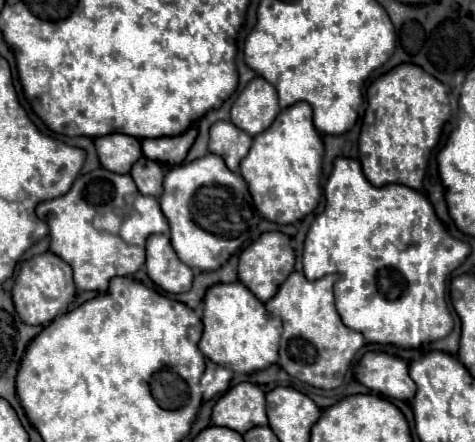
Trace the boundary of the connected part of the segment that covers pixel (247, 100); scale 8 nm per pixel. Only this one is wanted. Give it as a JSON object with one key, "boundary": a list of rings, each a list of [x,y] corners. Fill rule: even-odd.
{"boundary":[[[256,76],[232,104],[230,122],[246,134],[256,136],[274,122],[278,112],[280,106],[276,102],[276,88],[270,82],[264,82],[264,78]]]}

